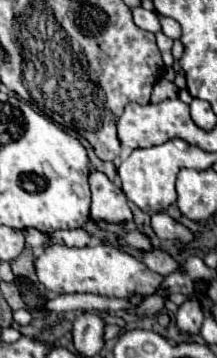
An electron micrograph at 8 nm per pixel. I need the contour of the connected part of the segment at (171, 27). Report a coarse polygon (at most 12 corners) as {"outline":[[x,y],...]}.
{"outline":[[160,17],[162,31],[170,39],[180,39],[180,25]]}

